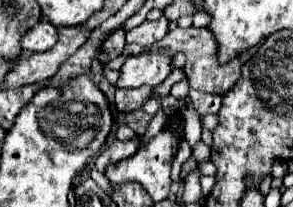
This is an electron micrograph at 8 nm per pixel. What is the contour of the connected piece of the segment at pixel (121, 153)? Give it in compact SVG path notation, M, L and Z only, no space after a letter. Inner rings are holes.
M135 137L135 139L127 139L127 141L119 141L115 139L105 151L101 151L101 155L95 159L95 165L97 169L103 173L105 167L109 163L117 163L117 161L123 161L127 157L131 157L141 145L141 137Z

